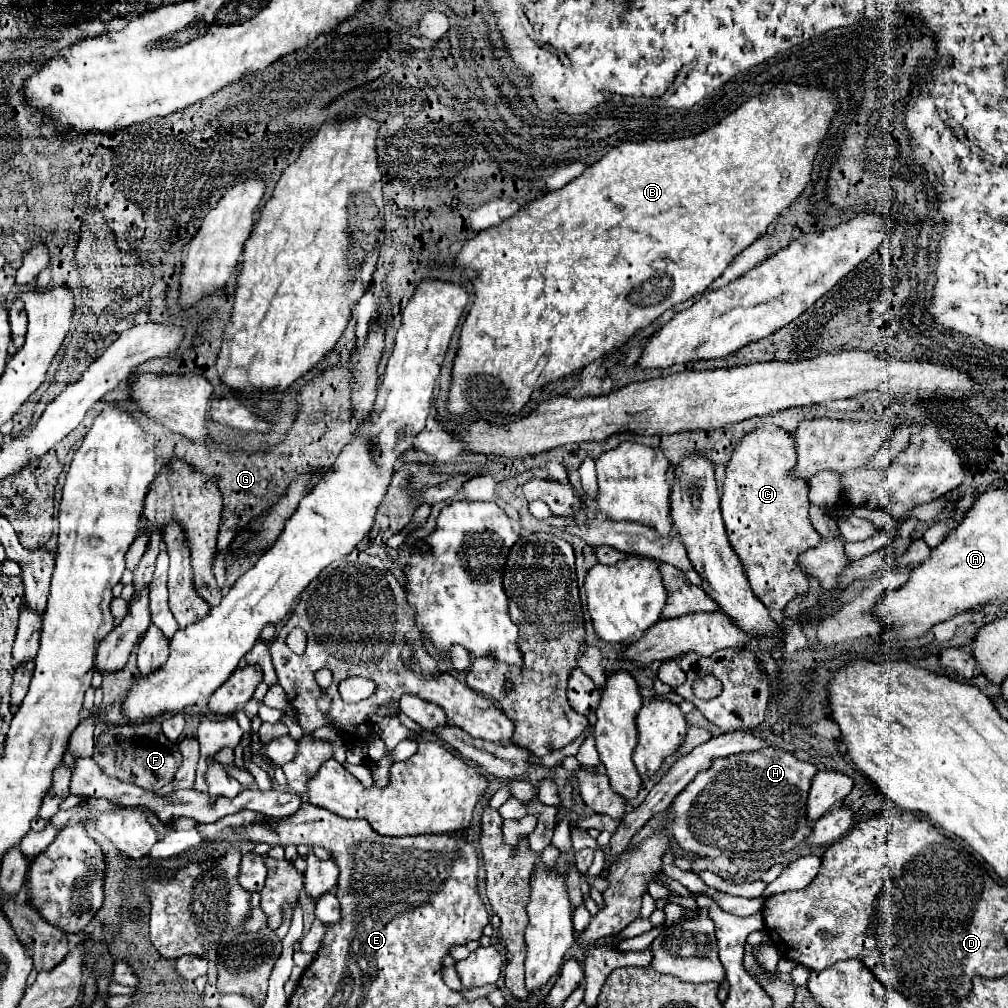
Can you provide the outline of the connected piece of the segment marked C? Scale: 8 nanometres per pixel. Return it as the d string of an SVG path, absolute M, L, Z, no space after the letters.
M767 424L761 430L745 436L733 450L733 456L727 464L721 496L721 512L727 528L727 538L737 552L755 596L773 612L785 608L789 600L801 596L809 590L807 576L799 568L799 556L821 544L821 534L809 522L809 482L805 478L793 476L797 464L797 450L793 438L781 428Z

